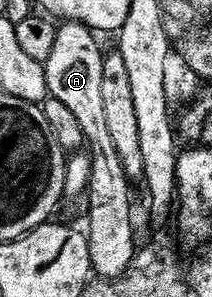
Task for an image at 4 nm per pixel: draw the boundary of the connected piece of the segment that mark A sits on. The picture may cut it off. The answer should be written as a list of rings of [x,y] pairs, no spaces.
[[[64,21],[56,27],[53,48],[44,62],[47,91],[50,97],[68,106],[80,125],[87,153],[90,156],[90,172],[87,181],[86,197],[91,197],[91,207],[87,210],[87,226],[85,233],[89,244],[91,269],[100,279],[118,278],[124,274],[135,259],[137,241],[135,230],[131,227],[131,186],[125,168],[121,168],[121,156],[113,145],[113,138],[106,127],[106,115],[102,105],[101,68],[103,67],[103,52],[95,40],[96,35],[90,27],[82,22]]]

